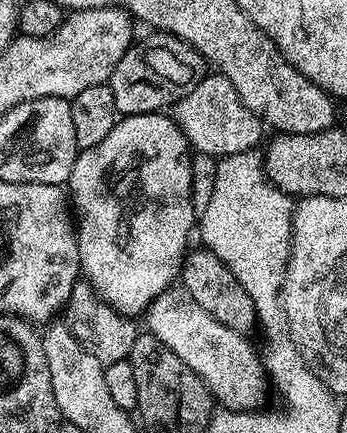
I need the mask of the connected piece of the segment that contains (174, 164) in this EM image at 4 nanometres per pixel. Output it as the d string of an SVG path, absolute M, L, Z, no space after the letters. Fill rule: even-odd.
M163 111L147 112L137 116L126 116L117 119L114 130L98 142L98 146L85 148L79 153L74 162L73 172L70 179L70 200L74 205L75 215L78 217L76 224L76 241L78 242L78 254L80 255L80 270L83 279L91 284L102 299L106 301L114 310L118 310L122 315L129 318L136 318L147 313L148 308L163 292L173 287L177 283L180 275L180 268L184 265L184 257L189 251L188 235L193 235L194 225L198 220L197 209L192 209L192 168L188 165L188 160L184 155L190 152L190 145L187 138L182 134L182 130L172 119L171 115Z

